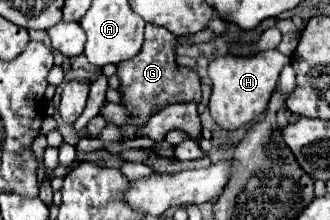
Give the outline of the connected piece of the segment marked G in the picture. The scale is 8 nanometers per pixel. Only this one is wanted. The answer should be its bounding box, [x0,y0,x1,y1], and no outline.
[117,24,201,138]

